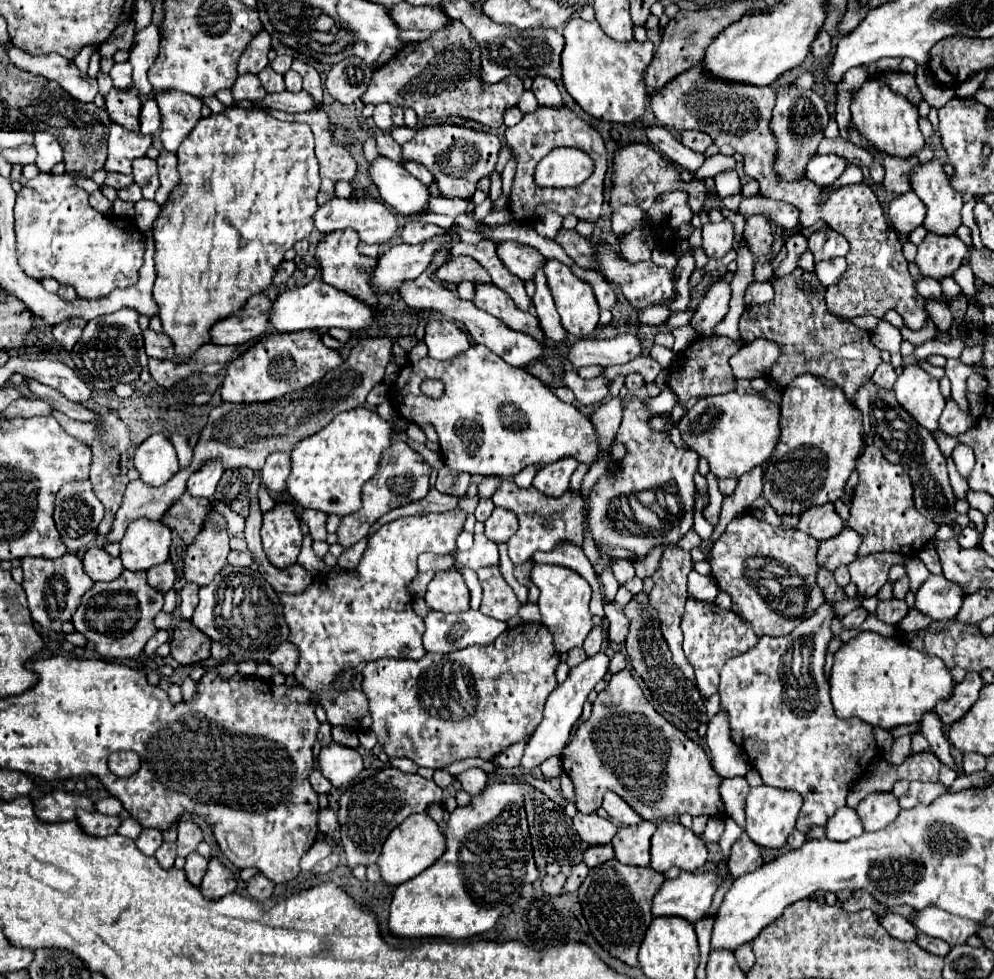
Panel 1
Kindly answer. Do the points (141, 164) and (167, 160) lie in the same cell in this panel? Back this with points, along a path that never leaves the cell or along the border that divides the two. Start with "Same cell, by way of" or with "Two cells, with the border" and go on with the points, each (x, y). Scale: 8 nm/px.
Two cells, with the border (155, 200), (156, 192), (158, 191), (158, 188), (160, 188), (161, 186), (156, 160)

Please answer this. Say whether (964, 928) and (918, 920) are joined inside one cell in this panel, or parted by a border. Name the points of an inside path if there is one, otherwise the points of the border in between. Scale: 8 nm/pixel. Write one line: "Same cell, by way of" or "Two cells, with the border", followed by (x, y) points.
Same cell, by way of (941, 927)

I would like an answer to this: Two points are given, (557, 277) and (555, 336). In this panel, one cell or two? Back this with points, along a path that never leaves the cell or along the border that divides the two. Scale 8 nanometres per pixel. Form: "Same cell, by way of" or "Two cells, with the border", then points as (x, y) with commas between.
Two cells, with the border (544, 264), (546, 278), (548, 279), (548, 286), (550, 287), (550, 292), (554, 297), (556, 310), (560, 315), (562, 326), (567, 330), (569, 336)

